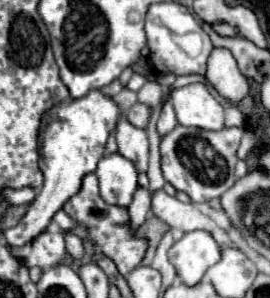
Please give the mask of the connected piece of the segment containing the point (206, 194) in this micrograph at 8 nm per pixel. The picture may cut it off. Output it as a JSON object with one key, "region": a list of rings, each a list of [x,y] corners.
{"region":[[[178,125],[160,141],[164,179],[178,191],[184,191],[194,203],[206,203],[226,193],[234,183],[234,165],[238,161],[236,149],[240,145],[242,129],[228,127],[220,131],[204,131],[196,127]]]}

